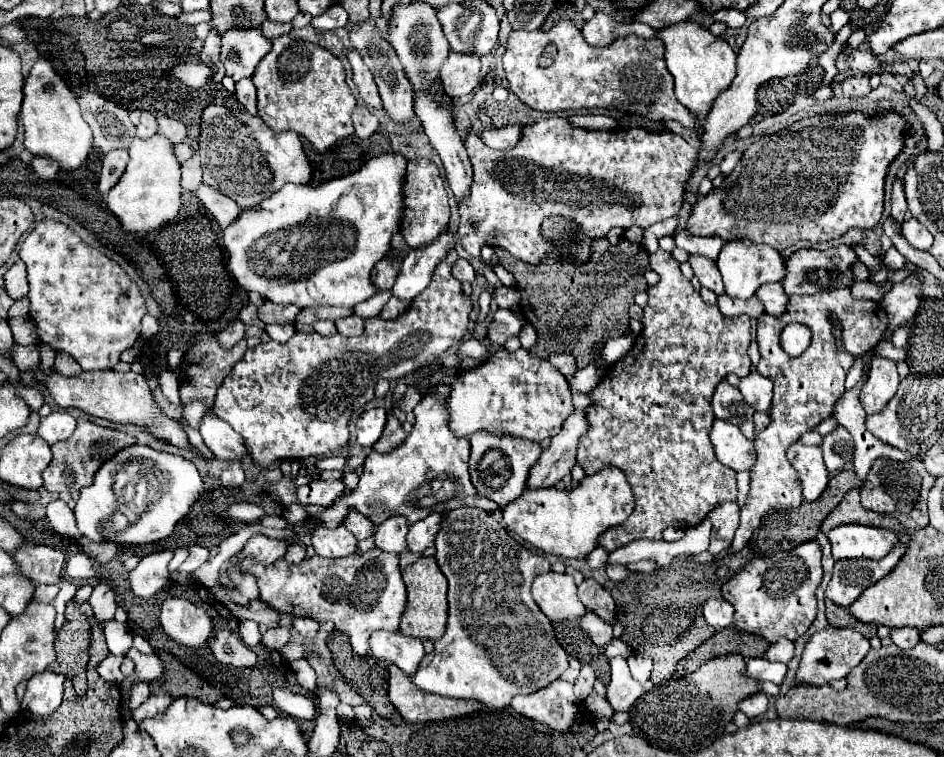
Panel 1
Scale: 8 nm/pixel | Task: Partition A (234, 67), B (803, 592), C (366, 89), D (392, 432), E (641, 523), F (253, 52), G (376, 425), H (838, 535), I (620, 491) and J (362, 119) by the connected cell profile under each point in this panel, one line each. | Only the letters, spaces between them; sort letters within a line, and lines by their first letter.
A F
B
C
D
E
G
H
I
J

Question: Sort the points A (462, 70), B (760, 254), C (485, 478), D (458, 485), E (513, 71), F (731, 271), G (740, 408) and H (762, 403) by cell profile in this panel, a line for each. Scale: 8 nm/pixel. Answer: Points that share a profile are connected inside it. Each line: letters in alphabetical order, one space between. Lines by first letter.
A
B F
C
D
E
G
H

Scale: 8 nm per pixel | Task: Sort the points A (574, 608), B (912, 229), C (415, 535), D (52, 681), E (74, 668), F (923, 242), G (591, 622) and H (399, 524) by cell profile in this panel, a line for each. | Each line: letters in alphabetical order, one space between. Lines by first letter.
A
B F
C
D
E
G
H

